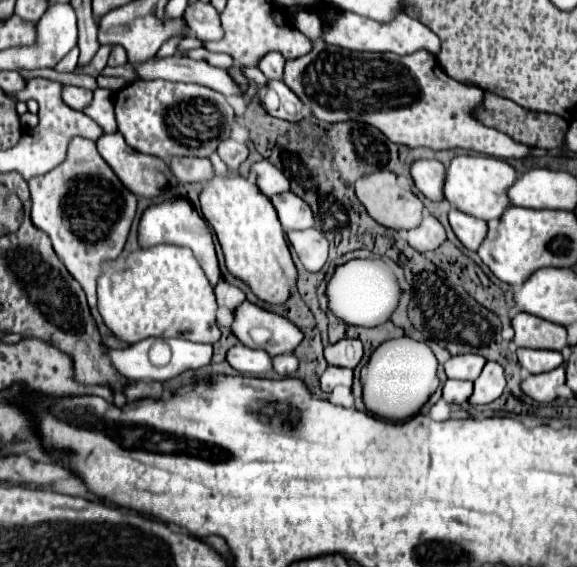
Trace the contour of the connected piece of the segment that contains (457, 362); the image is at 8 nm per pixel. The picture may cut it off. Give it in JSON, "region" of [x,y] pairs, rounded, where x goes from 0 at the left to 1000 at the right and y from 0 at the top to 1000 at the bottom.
{"region":[[[801,624],[801,628],[783,628],[773,642],[773,663],[790,667],[790,670],[825,670],[839,649],[842,635],[828,624]]]}

